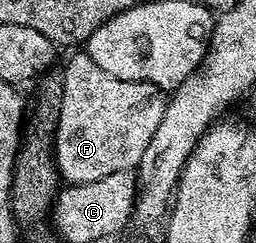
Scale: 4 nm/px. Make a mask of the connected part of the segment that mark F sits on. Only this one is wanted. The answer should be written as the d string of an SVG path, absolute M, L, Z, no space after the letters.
M71 54L74 55L67 60L66 70L61 71L62 103L58 130L54 133L54 160L58 163L61 181L80 186L104 180L104 176L112 176L112 172L133 171L140 156L144 156L144 148L148 148L156 128L160 128L167 99L150 82L121 82L116 80L116 76L108 76L108 72L104 72L104 68L100 68L89 54Z

